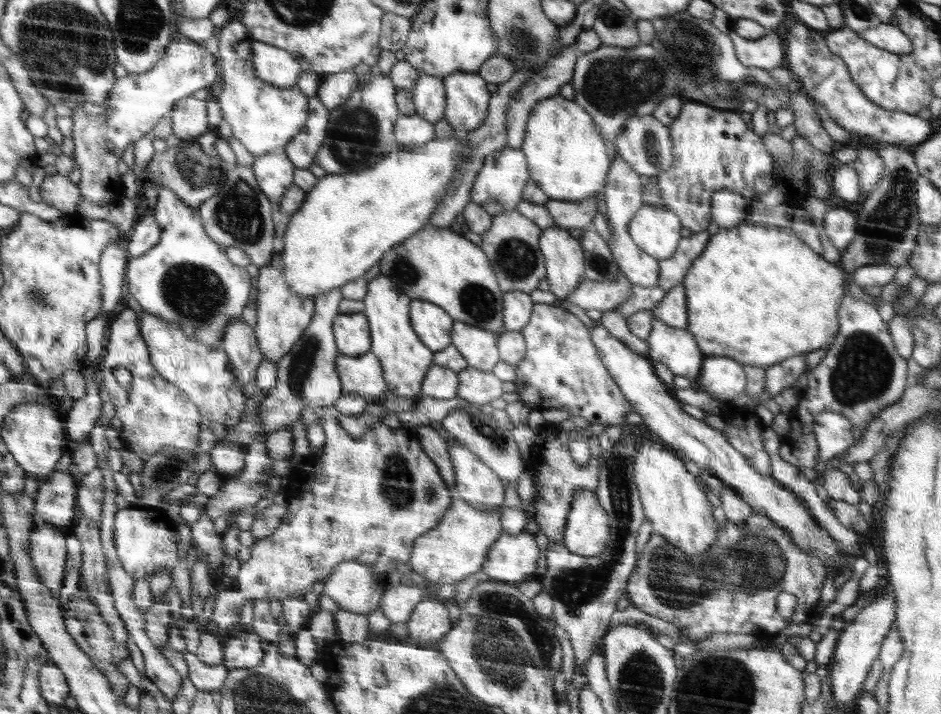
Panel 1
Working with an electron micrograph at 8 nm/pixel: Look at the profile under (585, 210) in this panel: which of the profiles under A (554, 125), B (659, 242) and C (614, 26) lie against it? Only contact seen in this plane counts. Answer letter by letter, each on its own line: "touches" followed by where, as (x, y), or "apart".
A: touches (570, 200)
B: apart
C: apart

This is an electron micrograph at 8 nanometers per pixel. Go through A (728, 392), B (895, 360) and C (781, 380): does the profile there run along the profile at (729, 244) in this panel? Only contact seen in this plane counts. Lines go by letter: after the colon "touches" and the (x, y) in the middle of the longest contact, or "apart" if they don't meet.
A: touches (724, 356)
B: touches (837, 319)
C: touches (783, 359)

